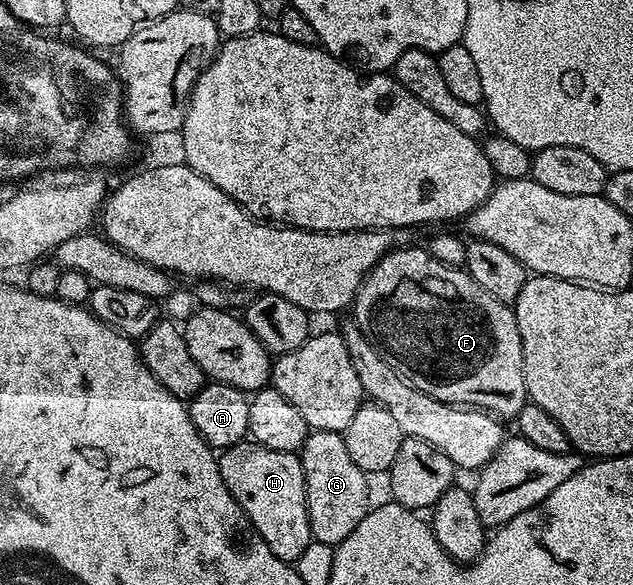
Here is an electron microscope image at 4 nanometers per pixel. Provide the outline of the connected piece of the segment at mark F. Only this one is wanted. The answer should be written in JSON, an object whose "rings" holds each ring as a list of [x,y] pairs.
{"rings":[[[396,247],[385,254],[379,262],[367,272],[363,285],[355,294],[353,324],[370,339],[379,350],[380,355],[388,361],[400,375],[413,387],[417,387],[434,401],[444,401],[450,405],[462,405],[472,409],[481,409],[500,419],[518,418],[521,407],[528,404],[529,398],[525,387],[525,371],[523,370],[523,352],[521,351],[521,331],[517,331],[517,319],[514,308],[510,304],[499,301],[485,287],[481,287],[462,268],[443,265],[438,259],[431,257],[426,248]]]}

